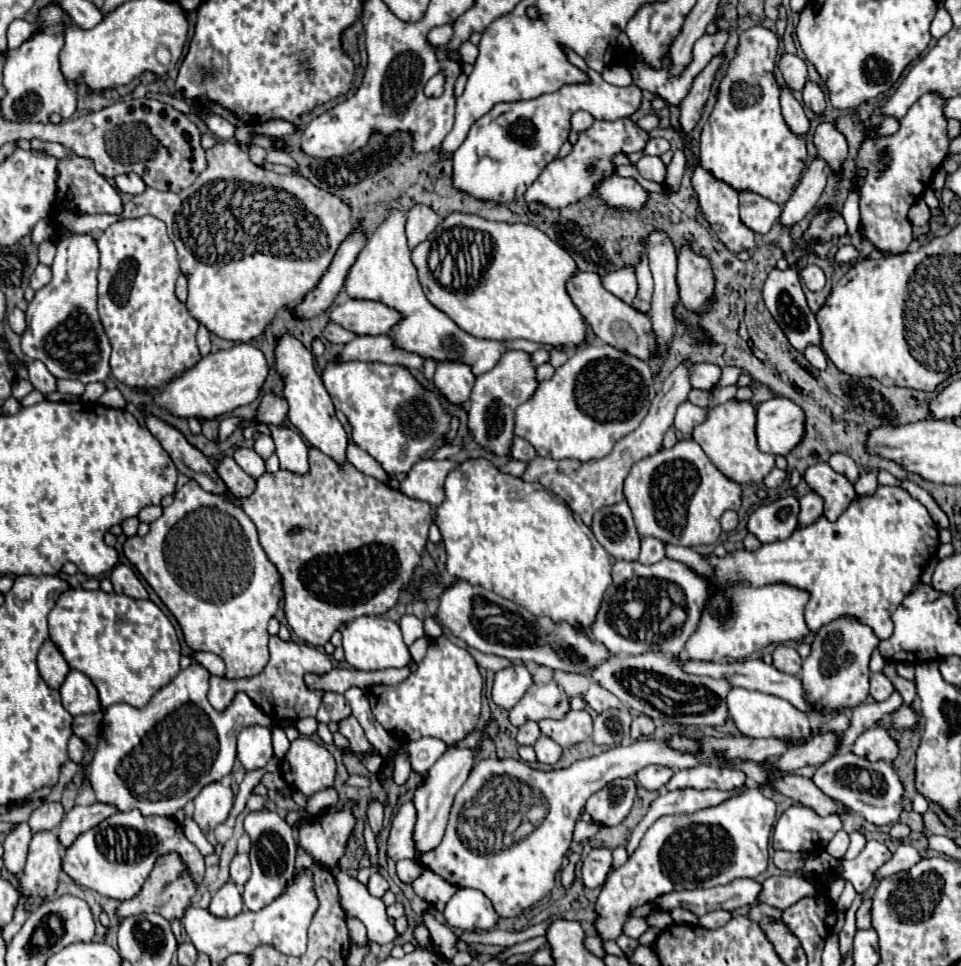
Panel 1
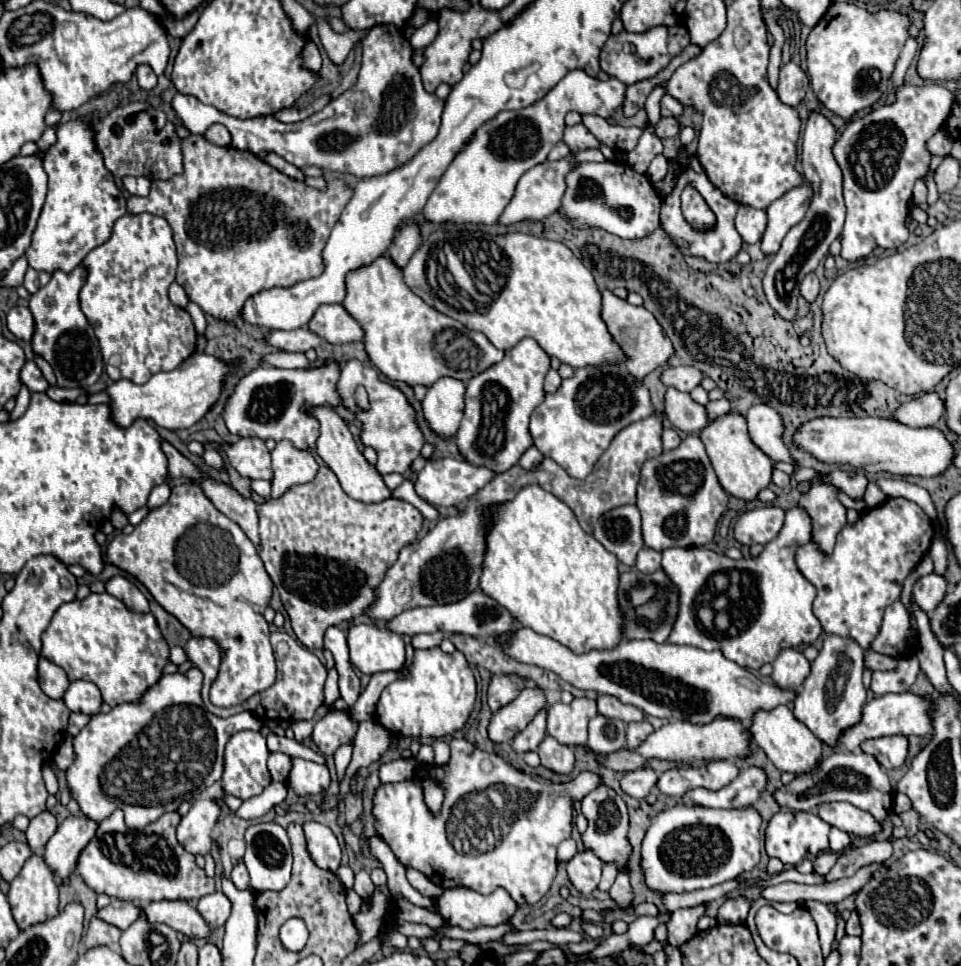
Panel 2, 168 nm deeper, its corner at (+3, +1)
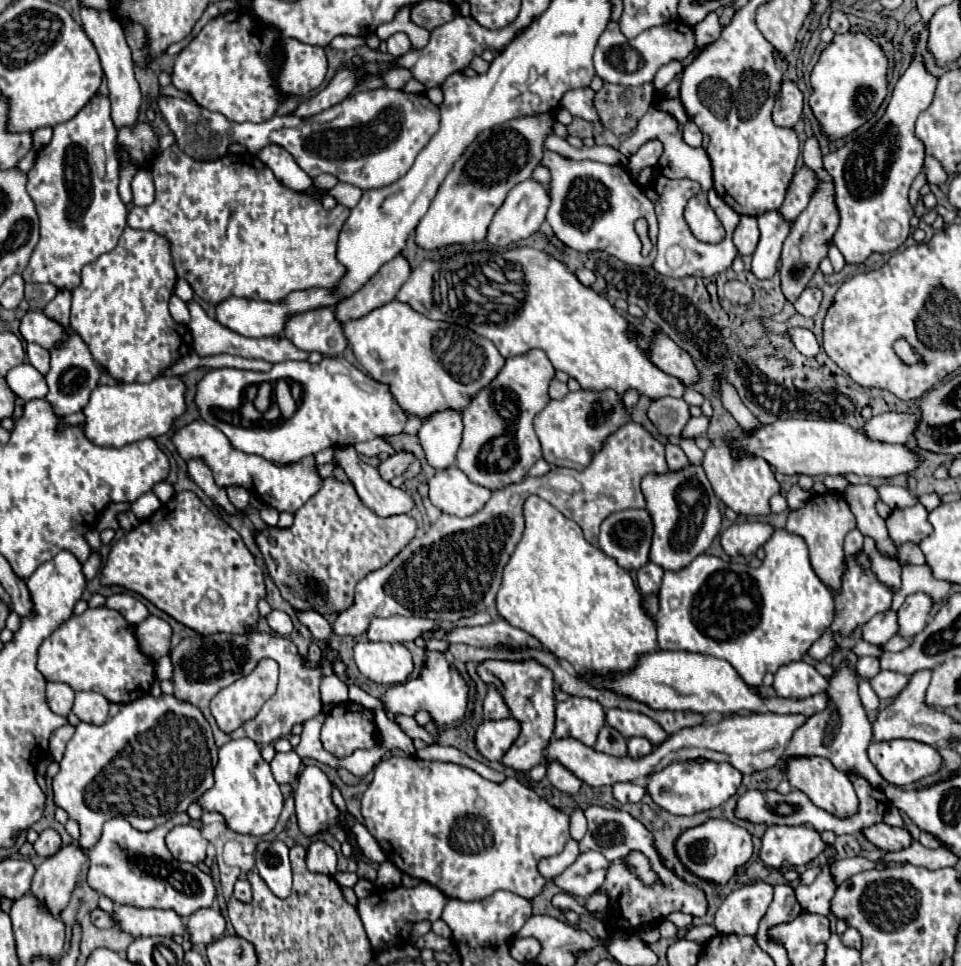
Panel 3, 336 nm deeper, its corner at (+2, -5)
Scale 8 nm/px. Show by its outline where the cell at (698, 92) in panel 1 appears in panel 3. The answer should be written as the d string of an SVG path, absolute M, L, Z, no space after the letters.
M651 140L651 142L643 144L633 156L629 156L627 170L629 170L633 176L637 176L641 170L653 168L653 166L657 164L661 152L663 152L663 146L661 146L657 140Z

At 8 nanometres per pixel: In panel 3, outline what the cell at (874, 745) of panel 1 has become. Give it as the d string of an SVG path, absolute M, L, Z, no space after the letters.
M917 740L871 742L869 760L893 786L909 786L939 772L943 766L937 748Z

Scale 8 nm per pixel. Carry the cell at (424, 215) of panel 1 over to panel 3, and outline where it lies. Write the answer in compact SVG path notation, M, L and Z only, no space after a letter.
M401 254L395 256L395 260L383 264L383 268L363 288L339 300L339 304L335 306L335 318L345 324L349 320L363 318L371 310L395 300L399 288L405 284L409 274L409 262Z

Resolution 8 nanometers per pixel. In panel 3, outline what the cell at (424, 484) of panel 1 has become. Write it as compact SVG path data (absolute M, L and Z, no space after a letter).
M455 466L435 472L435 476L429 480L429 500L445 514L459 518L473 516L487 504L489 498L491 490L473 484Z

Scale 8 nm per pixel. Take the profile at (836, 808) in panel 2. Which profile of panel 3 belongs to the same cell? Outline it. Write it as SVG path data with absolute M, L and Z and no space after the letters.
M875 824L871 828L867 828L865 836L879 848L883 850L889 850L889 852L897 852L897 850L903 850L903 848L909 848L913 838L911 834L907 832L907 828L893 828L889 824Z

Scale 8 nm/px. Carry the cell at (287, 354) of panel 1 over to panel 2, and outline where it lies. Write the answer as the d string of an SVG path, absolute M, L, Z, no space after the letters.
M304 406L304 412L308 412L312 418L320 424L320 436L316 438L316 452L318 456L332 468L332 472L338 476L338 482L342 484L344 492L360 502L380 502L382 498L388 498L392 492L382 482L382 476L376 472L374 466L370 466L362 452L358 450L354 436L350 434L346 422L328 406Z

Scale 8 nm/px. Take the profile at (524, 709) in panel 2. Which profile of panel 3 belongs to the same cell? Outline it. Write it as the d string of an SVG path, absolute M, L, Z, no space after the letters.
M495 720L495 722L483 722L473 738L475 750L489 762L501 760L507 748L515 742L515 736L519 736L519 724L515 720Z

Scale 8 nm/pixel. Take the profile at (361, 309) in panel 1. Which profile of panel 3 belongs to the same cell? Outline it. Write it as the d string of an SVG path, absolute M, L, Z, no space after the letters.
M329 308L291 314L285 322L283 336L299 350L321 352L327 356L337 356L347 348L343 328Z

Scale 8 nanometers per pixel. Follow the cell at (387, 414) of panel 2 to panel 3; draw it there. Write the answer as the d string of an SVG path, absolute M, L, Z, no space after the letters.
M395 454L395 456L389 456L385 462L379 464L379 474L383 480L393 480L395 476L401 476L407 466L413 462L413 454Z

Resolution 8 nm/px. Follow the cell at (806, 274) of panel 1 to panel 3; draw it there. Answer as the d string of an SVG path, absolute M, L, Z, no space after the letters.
M805 288L803 294L797 298L797 302L793 304L795 310L803 316L815 316L817 310L819 310L819 304L821 304L821 292L817 288Z

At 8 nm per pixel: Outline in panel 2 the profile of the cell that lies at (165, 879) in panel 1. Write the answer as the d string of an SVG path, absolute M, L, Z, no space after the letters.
M112 900L106 908L98 910L98 918L102 918L104 922L120 928L120 930L126 930L136 918L140 918L144 914L142 906L134 904L134 902L124 902L124 900Z

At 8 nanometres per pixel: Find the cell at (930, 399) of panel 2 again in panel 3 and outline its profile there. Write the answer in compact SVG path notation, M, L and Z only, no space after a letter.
M885 412L873 416L861 426L861 432L875 442L885 444L903 444L915 432L915 416L913 414L897 414Z

